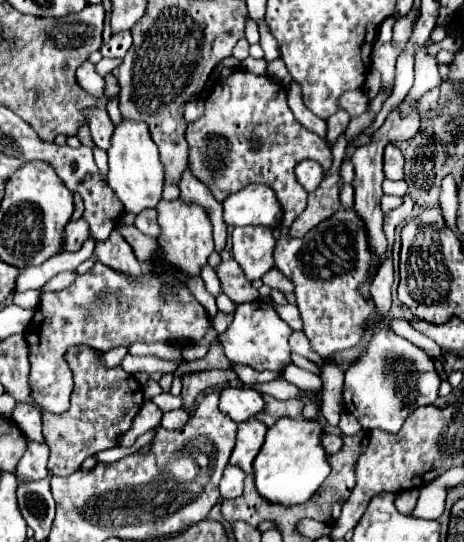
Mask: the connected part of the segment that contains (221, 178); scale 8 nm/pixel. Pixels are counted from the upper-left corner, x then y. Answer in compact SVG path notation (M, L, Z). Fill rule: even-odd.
M245 70L233 72L227 80L221 80L215 86L211 96L205 100L203 118L199 118L197 122L187 126L187 142L189 142L191 172L203 184L207 184L207 188L213 192L213 196L219 202L223 202L223 198L227 198L229 194L233 194L235 190L241 190L243 186L247 186L251 182L267 184L269 188L273 188L277 200L283 206L283 228L291 228L293 220L307 206L307 192L303 190L303 186L299 186L299 182L295 178L295 172L293 172L295 166L301 160L313 158L327 172L333 164L333 154L331 154L331 148L327 146L327 142L295 120L291 108L287 106L287 92L283 90L283 86L269 76L255 76ZM251 138L255 138L259 142L257 150L251 150L251 142L249 142Z

